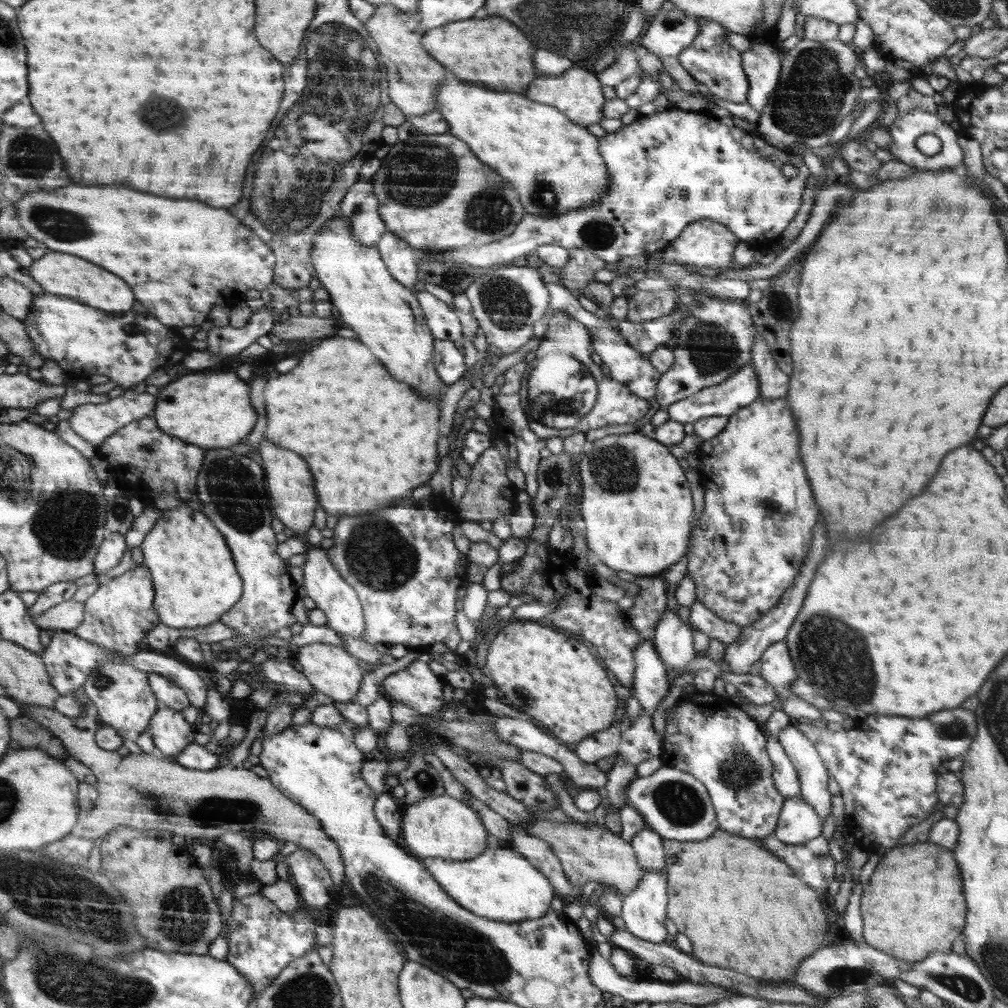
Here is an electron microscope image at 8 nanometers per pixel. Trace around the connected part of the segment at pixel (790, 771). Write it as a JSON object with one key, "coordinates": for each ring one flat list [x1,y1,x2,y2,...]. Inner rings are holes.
{"coordinates":[[760,725,766,740,766,751,770,761,774,765,772,778,776,790,784,798,792,797,800,793,800,779,798,779,798,771,794,768,788,756,784,753,782,746,777,742,774,735,770,735,763,725]]}

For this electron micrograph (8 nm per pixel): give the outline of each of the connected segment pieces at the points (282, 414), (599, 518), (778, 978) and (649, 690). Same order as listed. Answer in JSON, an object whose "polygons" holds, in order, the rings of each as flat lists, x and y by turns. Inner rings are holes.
{"polygons":[[[336,336,320,342,304,354,294,370,268,380,262,396,266,400,268,414,264,436,280,440,286,448,296,448,296,452,304,452,304,456,312,460,316,488,320,488,320,506,328,515,356,516,364,510,388,508,392,504,364,502,394,502,394,498,422,486,438,470,440,458,436,442,440,438,440,403,434,401,432,404,428,399,424,400,414,388,390,376,386,366,382,366,358,340]],[[641,432,610,435,592,441,582,452,576,463,578,480,582,493,579,496,580,516,586,527,586,542,590,553,614,571,623,570,630,574,656,574,670,564,676,564,688,544,690,534,690,514,692,514,692,494,682,466,678,466,676,456,656,439]],[[719,828,707,839,699,841,680,842,663,839,663,850,664,856,666,856,664,870,668,872,668,896,670,896,667,910,668,916,676,925,678,932,686,934,691,940,693,948,691,956,699,962,720,968,734,969,736,972,751,976,761,983,785,984,796,975,796,969,804,960,808,959,816,950,834,943,834,938,830,937,830,926,826,924,826,914,824,914,824,910,822,910,822,906,820,906,820,902,816,898,816,892,812,890,812,887,808,888,808,883,796,876,791,865,780,860,780,857,777,857,770,849,764,847,758,837,743,837,738,833,728,832]],[[647,638,638,643,635,657,636,670,632,693,639,700,641,709,651,714,656,711,658,703,668,695,669,687,664,662,655,648,655,639]]]}

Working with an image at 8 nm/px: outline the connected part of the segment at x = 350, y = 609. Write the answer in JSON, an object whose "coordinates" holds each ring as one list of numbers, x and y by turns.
{"coordinates":[[310,547,306,552,306,561,301,566,304,571,304,590,306,596,312,598,316,606,322,609,327,616,327,624,338,634,346,633,352,637,362,638,364,627,366,627,366,617,363,614,363,606,358,595,334,568,325,549,321,547]]}

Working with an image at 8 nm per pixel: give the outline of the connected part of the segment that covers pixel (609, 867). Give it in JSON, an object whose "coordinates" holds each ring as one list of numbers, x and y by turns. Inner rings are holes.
{"coordinates":[[539,819,530,825,520,825,520,828,550,844,552,852,560,858,566,878,578,888,586,882,602,882,618,888,624,897,644,879,645,869,638,864,632,845,596,822,558,824]]}

